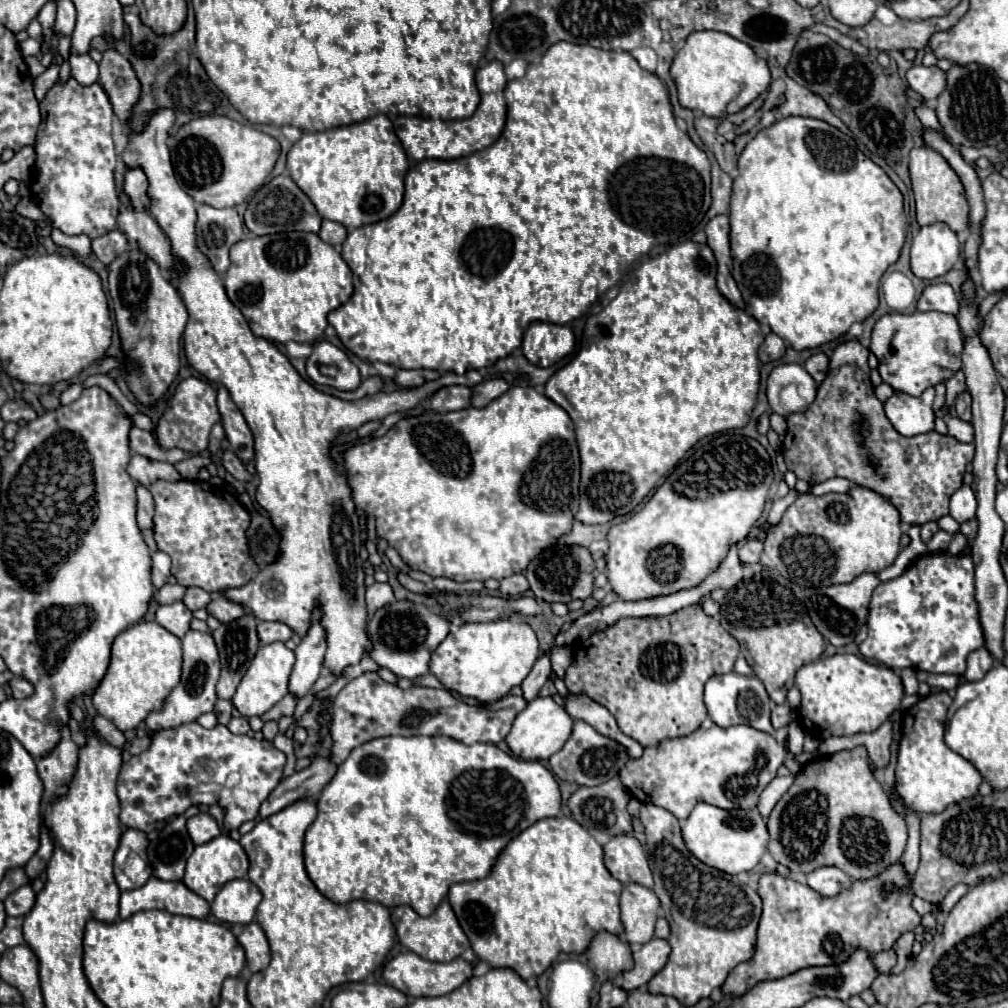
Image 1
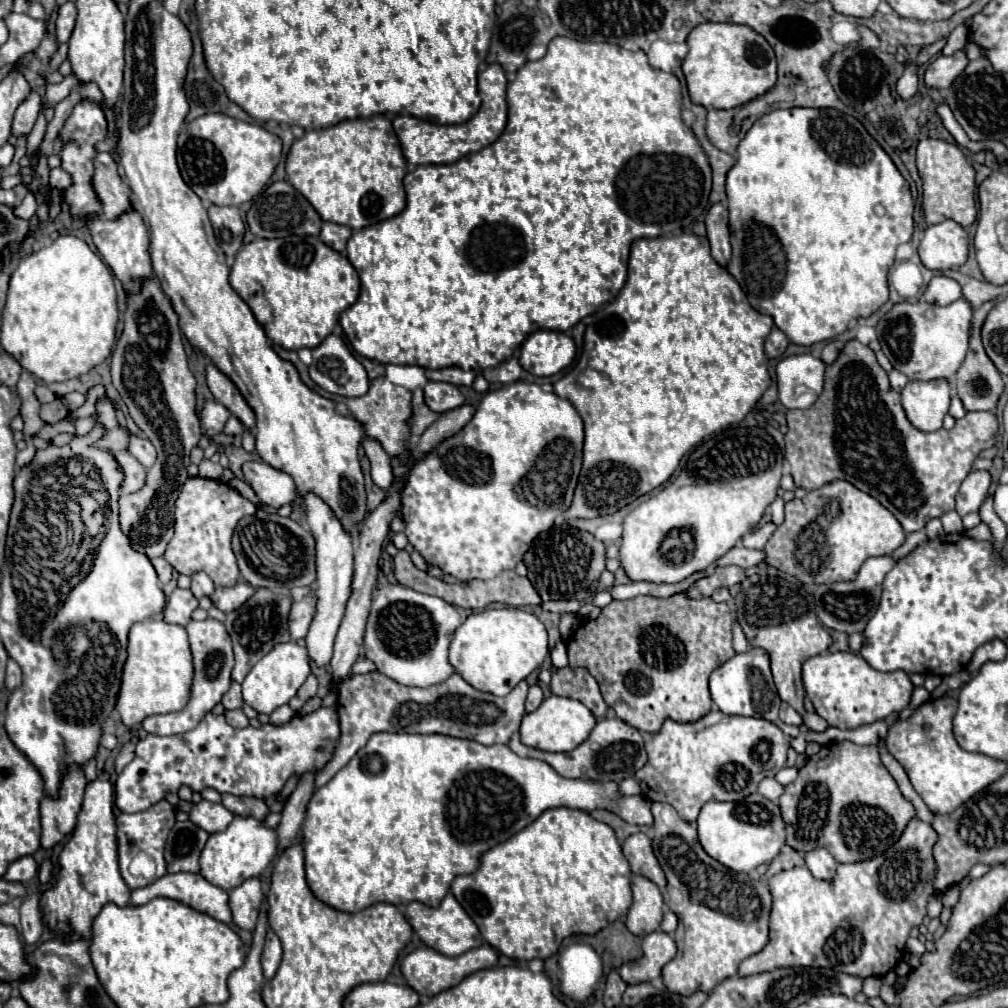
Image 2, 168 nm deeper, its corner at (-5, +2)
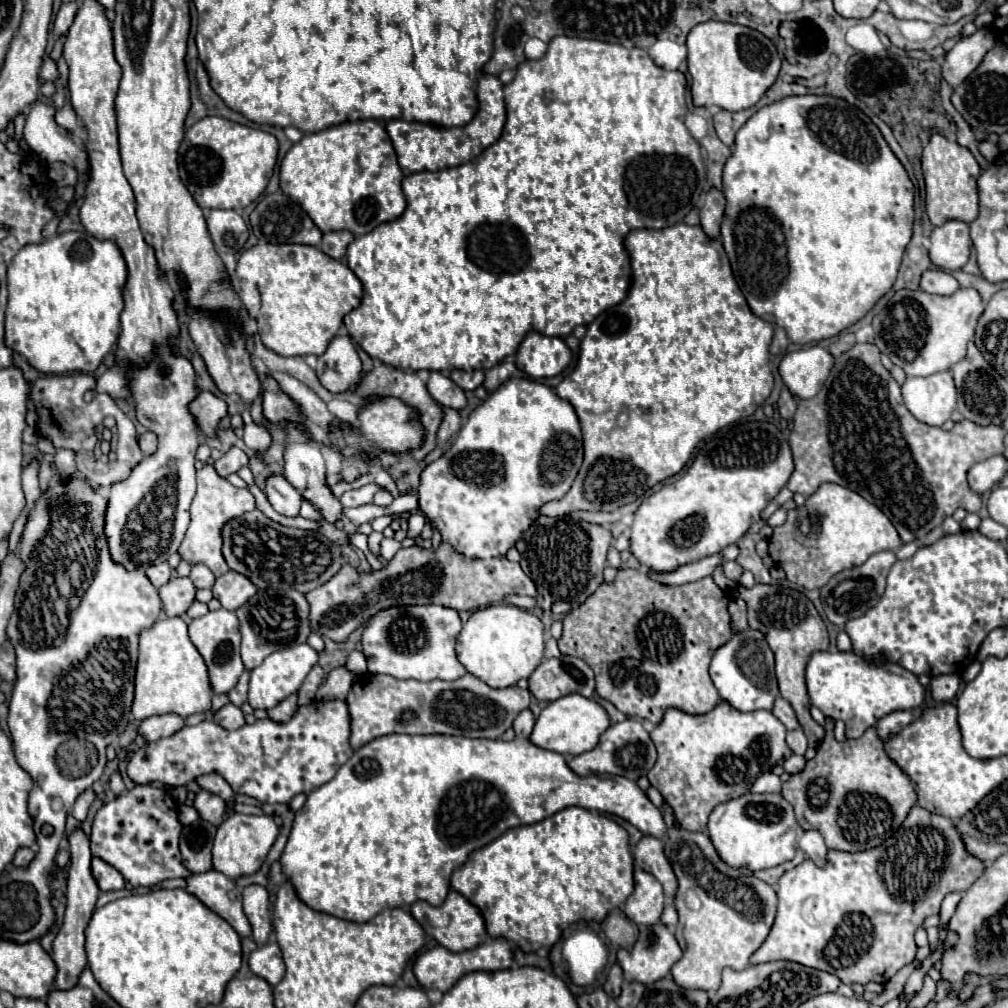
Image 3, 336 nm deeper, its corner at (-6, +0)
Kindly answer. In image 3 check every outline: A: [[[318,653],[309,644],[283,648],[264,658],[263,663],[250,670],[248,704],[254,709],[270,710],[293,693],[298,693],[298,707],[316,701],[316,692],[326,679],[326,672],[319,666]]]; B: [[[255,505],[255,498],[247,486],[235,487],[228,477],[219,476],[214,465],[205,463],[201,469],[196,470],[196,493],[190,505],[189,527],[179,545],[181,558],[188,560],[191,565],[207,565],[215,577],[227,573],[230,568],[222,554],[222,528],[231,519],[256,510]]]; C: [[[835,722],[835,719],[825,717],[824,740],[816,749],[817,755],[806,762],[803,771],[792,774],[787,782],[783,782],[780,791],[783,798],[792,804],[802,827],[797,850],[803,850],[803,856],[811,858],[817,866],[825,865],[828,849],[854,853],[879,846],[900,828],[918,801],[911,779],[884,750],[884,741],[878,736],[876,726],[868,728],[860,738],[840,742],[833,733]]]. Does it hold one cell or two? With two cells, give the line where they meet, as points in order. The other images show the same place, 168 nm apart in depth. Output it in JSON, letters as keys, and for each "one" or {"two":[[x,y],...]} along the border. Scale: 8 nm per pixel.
{"A":{"two":[[317,662],[304,677],[297,690],[298,692]]},"B":"one","C":{"two":[[802,829],[816,829],[828,848]]}}

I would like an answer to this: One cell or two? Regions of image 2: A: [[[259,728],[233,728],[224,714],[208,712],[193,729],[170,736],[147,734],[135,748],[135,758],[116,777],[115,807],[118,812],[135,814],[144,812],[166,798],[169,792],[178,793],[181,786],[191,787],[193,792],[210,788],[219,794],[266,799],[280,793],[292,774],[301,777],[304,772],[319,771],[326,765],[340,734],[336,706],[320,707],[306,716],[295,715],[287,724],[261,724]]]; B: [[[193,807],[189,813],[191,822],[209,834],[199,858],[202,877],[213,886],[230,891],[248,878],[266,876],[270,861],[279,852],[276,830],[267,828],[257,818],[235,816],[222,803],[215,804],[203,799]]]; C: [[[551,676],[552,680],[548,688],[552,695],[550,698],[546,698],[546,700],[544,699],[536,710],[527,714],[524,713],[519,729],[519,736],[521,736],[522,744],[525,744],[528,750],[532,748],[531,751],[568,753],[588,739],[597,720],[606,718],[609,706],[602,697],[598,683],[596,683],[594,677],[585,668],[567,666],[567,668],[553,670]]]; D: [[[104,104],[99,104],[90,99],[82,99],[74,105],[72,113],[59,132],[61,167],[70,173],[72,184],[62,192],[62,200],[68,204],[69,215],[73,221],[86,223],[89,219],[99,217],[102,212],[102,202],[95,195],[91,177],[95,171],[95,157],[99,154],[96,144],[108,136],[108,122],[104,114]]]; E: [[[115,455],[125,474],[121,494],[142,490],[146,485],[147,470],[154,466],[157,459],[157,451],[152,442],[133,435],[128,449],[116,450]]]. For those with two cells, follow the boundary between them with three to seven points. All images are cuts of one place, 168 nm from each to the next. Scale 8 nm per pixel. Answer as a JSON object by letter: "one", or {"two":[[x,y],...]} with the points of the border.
{"A":"one","B":{"two":[[234,814],[224,829],[209,835]]},"C":{"two":[[552,694],[577,699],[597,719]]},"D":"one","E":{"two":[[125,450],[136,460],[146,470]]}}

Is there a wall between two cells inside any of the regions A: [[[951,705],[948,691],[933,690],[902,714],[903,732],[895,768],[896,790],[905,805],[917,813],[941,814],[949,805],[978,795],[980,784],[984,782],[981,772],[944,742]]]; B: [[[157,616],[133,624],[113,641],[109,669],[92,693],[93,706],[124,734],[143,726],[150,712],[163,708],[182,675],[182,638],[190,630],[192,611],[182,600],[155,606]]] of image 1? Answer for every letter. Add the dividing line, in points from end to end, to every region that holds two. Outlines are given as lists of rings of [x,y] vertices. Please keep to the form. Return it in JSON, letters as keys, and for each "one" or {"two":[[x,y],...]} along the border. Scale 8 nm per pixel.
{"A":"one","B":{"two":[[154,618],[167,629],[181,639]]}}

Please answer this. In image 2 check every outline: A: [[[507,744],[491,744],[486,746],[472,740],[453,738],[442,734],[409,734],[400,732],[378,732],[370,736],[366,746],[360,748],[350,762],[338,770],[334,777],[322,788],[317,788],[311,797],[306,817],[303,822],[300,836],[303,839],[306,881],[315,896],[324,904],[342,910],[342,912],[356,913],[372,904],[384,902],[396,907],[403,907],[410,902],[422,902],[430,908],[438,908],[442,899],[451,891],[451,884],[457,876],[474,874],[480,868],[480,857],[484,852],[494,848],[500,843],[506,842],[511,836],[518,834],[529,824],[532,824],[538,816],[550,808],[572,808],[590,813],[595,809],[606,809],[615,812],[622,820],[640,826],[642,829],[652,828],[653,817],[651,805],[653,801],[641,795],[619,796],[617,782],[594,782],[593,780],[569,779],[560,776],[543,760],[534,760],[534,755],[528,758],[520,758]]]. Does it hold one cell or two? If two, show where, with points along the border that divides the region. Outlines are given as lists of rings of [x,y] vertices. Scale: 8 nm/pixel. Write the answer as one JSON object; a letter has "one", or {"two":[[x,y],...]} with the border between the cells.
{"A":"one"}

